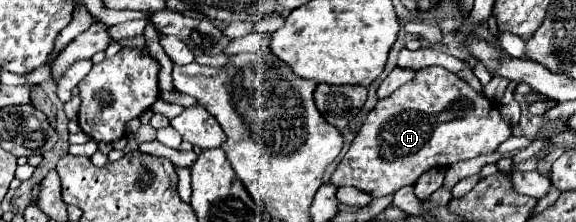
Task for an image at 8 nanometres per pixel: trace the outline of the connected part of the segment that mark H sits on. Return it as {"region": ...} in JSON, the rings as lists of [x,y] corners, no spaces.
{"region":[[[425,67],[415,73],[415,79],[401,85],[389,99],[381,99],[359,127],[349,151],[339,161],[331,183],[335,187],[353,185],[371,197],[393,195],[405,185],[415,181],[431,169],[447,169],[457,161],[467,161],[477,155],[493,153],[503,141],[509,139],[509,123],[503,121],[497,105],[483,93],[477,93],[463,79],[443,67]]]}

